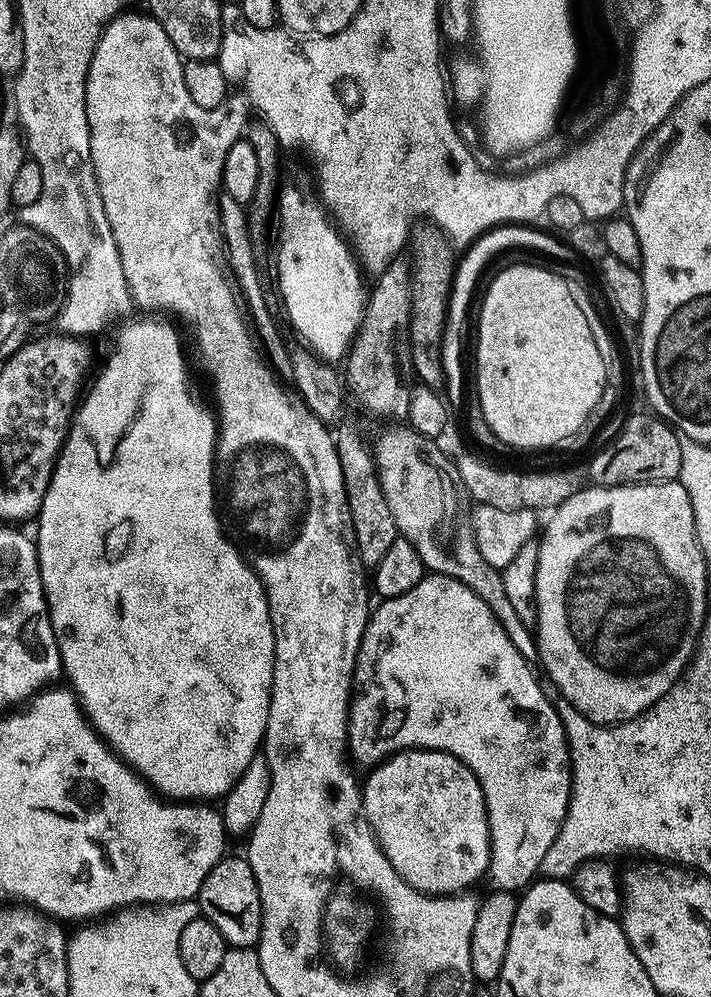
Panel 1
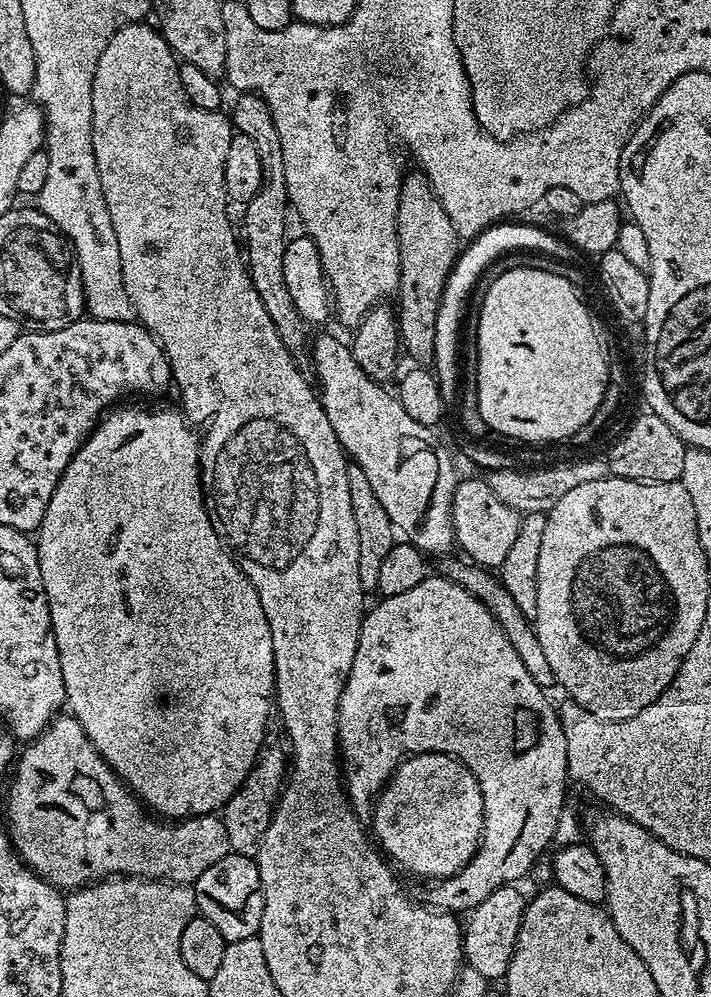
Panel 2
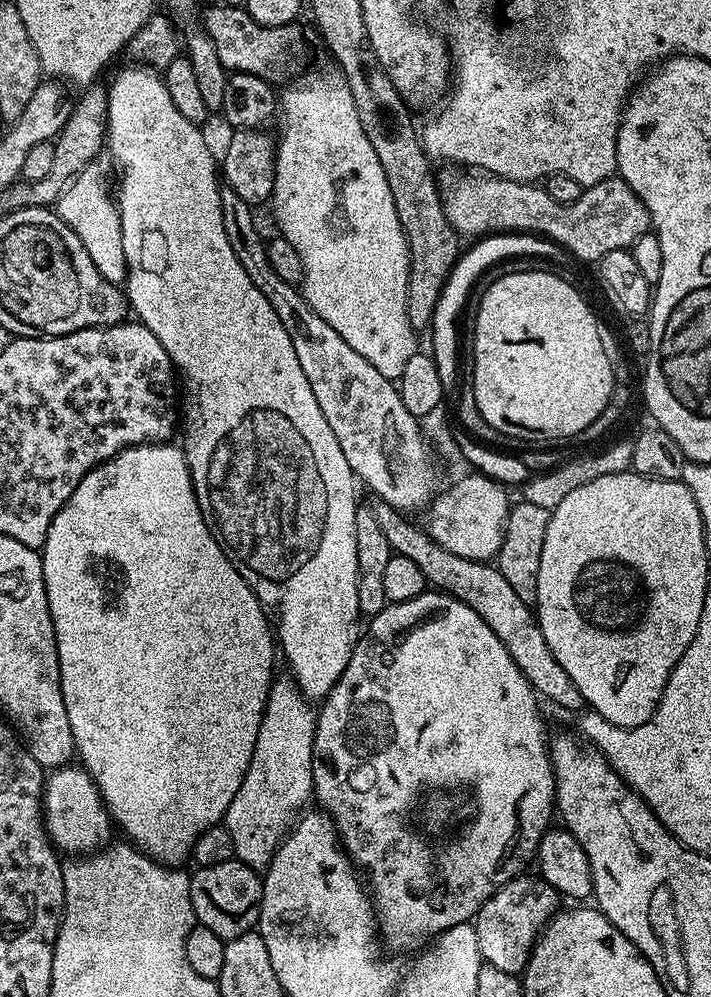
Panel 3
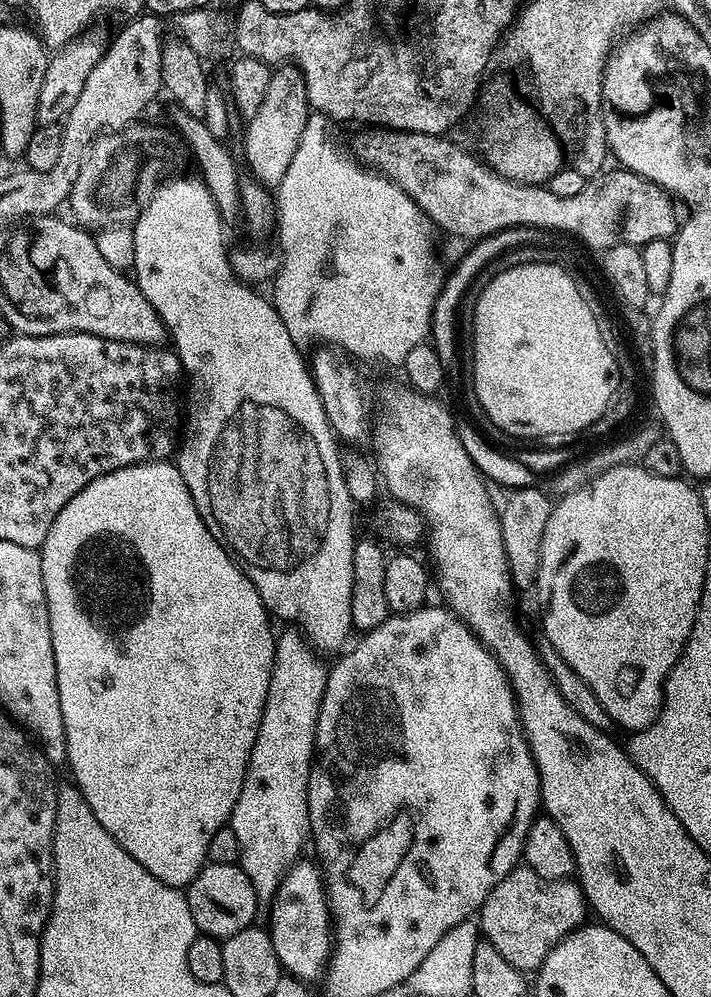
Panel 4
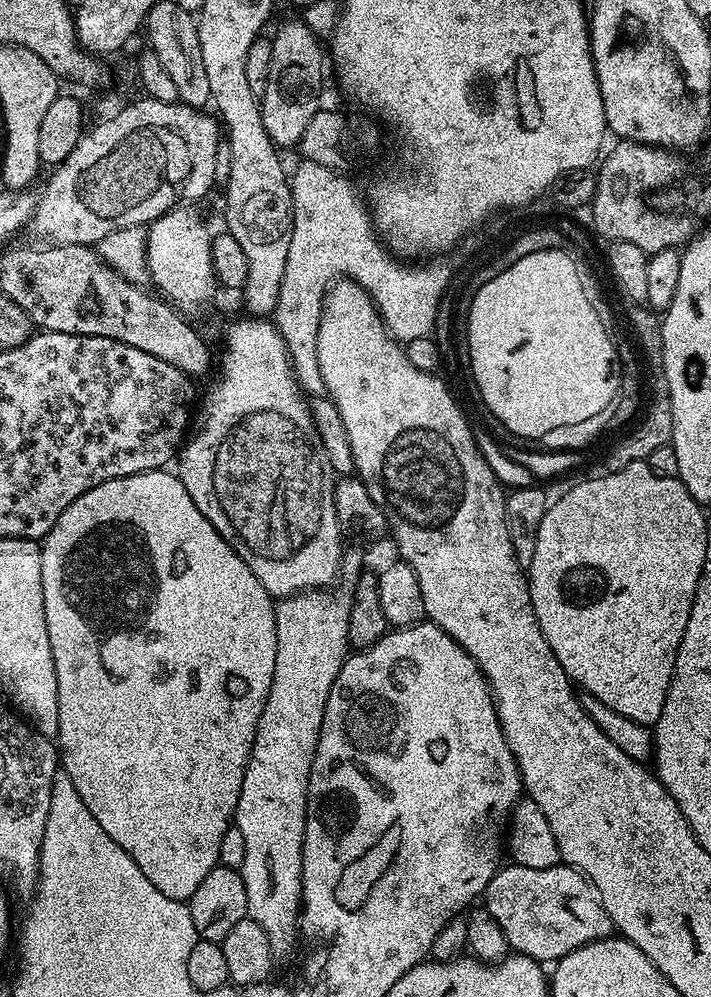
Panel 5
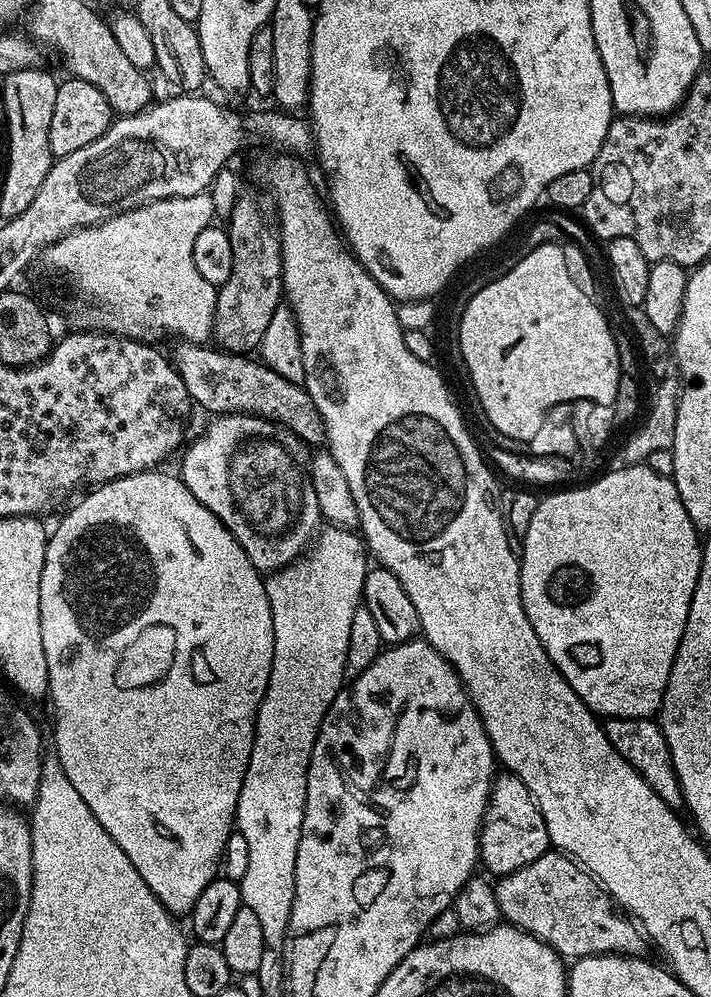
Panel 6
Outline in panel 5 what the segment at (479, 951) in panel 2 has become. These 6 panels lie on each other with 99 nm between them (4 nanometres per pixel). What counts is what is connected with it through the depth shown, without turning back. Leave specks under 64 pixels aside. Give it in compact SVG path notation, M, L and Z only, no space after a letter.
M515 862L509 865L496 871L482 900L513 953L555 962L590 942L613 935L610 914L606 914L600 895L583 872L563 862L549 868L531 868Z

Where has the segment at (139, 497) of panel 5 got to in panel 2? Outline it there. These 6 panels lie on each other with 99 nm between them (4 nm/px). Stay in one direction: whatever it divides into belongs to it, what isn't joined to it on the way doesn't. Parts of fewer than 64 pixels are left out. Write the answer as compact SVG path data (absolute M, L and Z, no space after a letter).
M117 407L109 411L96 425L94 431L85 440L70 466L62 474L54 494L50 498L50 506L46 506L46 514L42 518L38 535L35 537L36 553L40 559L40 569L42 570L42 586L48 599L48 609L52 619L52 633L58 646L58 658L62 666L62 682L66 686L67 711L82 726L86 738L98 750L98 754L105 762L114 769L116 775L128 785L129 789L138 797L145 809L151 810L157 817L165 818L172 822L187 820L190 816L207 816L216 814L228 803L228 799L244 785L244 780L252 773L252 768L256 765L256 758L265 747L264 731L268 728L268 715L274 712L274 697L276 694L276 671L274 670L274 642L270 634L270 622L266 622L266 614L262 610L262 602L256 593L256 587L248 581L242 574L242 570L236 565L236 561L231 552L225 548L224 543L214 534L214 526L208 517L208 511L204 505L204 489L200 487L200 436L194 431L193 425L179 411L176 412L147 412L144 408L124 408Z

